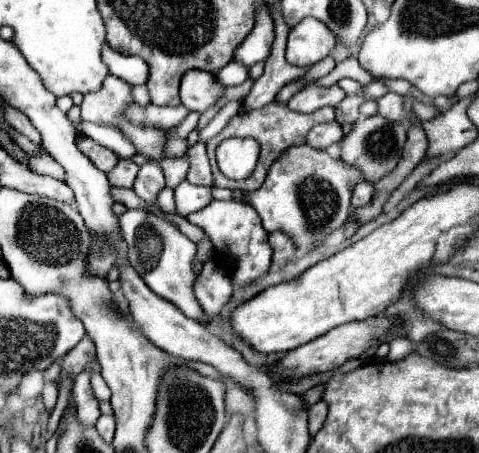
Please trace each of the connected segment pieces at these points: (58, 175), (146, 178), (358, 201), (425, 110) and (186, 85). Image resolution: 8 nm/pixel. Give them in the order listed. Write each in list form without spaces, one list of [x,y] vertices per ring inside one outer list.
[[[42,152],[40,156],[30,156],[30,168],[36,170],[38,174],[52,176],[56,180],[64,180],[64,176],[66,176],[64,168],[60,168],[60,164],[46,152]]]
[[[146,162],[140,166],[136,182],[134,182],[134,192],[138,198],[142,198],[154,210],[160,210],[156,198],[164,186],[166,186],[166,178],[164,178],[164,172],[158,162]]]
[[[370,182],[358,184],[356,190],[354,190],[354,194],[352,194],[352,208],[358,208],[358,206],[368,204],[370,198],[372,198],[372,192],[374,192],[374,188],[372,188]]]
[[[416,102],[416,104],[412,106],[412,110],[414,110],[416,116],[422,118],[422,120],[430,120],[430,118],[434,118],[434,116],[440,114],[440,108],[436,108],[436,106],[426,106],[426,104],[420,104],[420,102]]]
[[[188,70],[180,84],[180,100],[188,110],[204,112],[210,108],[220,96],[224,88],[212,80],[210,72],[202,70]]]

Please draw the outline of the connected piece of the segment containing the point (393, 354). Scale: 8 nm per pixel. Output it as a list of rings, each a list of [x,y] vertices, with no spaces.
[[[396,336],[389,342],[388,361],[398,361],[413,351],[413,343],[408,337]]]

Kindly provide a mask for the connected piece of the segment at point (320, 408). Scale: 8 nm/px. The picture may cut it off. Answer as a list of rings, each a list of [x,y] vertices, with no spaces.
[[[320,400],[320,402],[316,402],[312,408],[310,408],[310,434],[314,436],[320,428],[322,428],[322,424],[324,424],[324,420],[326,420],[326,414],[328,414],[328,404],[324,404],[324,400]]]

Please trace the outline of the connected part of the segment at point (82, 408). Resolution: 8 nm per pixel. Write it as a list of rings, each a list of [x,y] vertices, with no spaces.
[[[86,368],[84,372],[80,372],[74,380],[74,388],[72,388],[72,394],[74,394],[74,400],[76,400],[76,418],[78,422],[84,426],[94,426],[96,421],[101,415],[99,408],[99,401],[92,392],[92,386],[90,386],[90,368]]]

